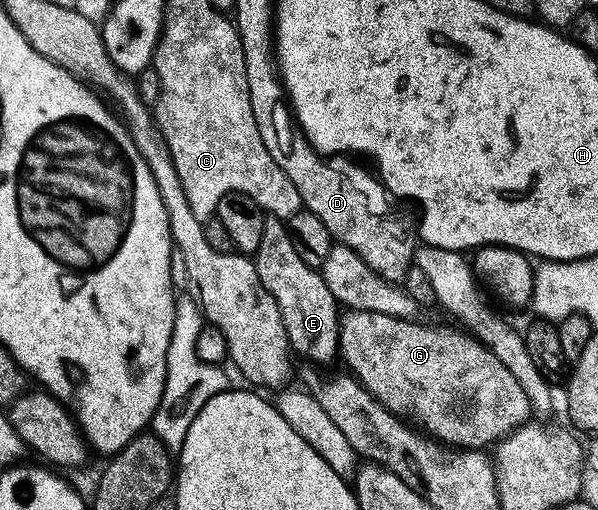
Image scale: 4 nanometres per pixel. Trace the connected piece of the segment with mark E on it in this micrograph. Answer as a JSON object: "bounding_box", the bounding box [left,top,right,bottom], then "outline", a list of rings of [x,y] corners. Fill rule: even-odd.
{"bounding_box":[252,216,340,363],"outline":[[[273,216],[262,224],[262,234],[258,238],[258,250],[252,256],[260,284],[276,300],[280,316],[284,320],[286,335],[295,355],[303,354],[307,363],[330,362],[339,357],[338,324],[340,304],[332,296],[328,284],[324,284],[321,273],[315,267],[300,260],[300,252],[292,244],[287,223]]]}

